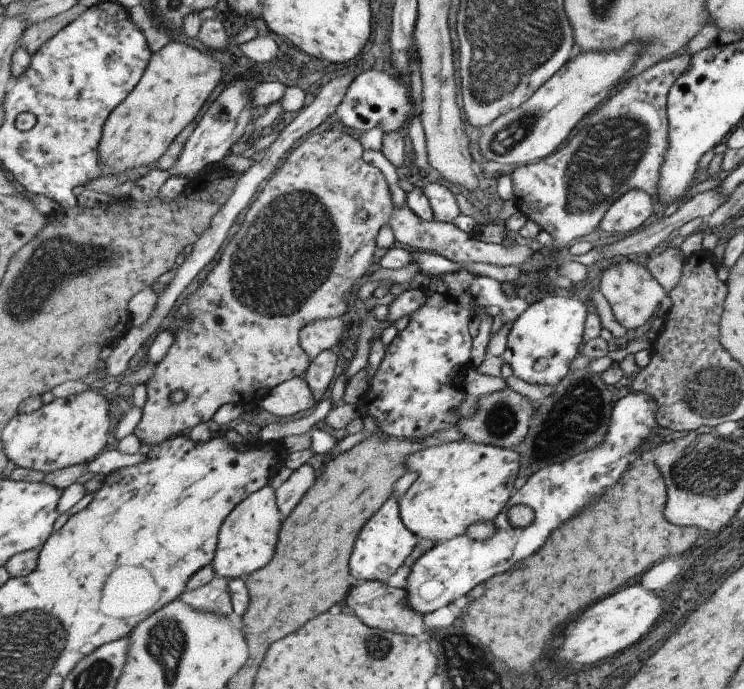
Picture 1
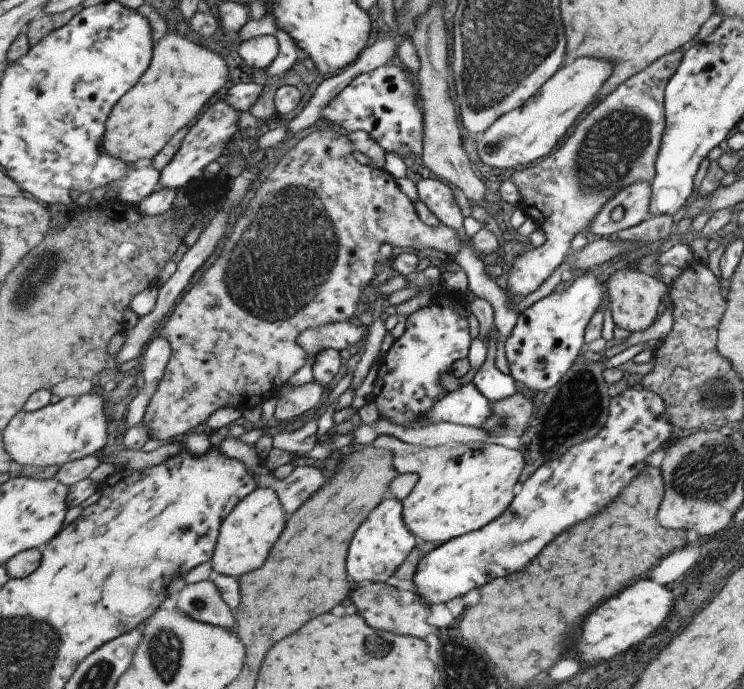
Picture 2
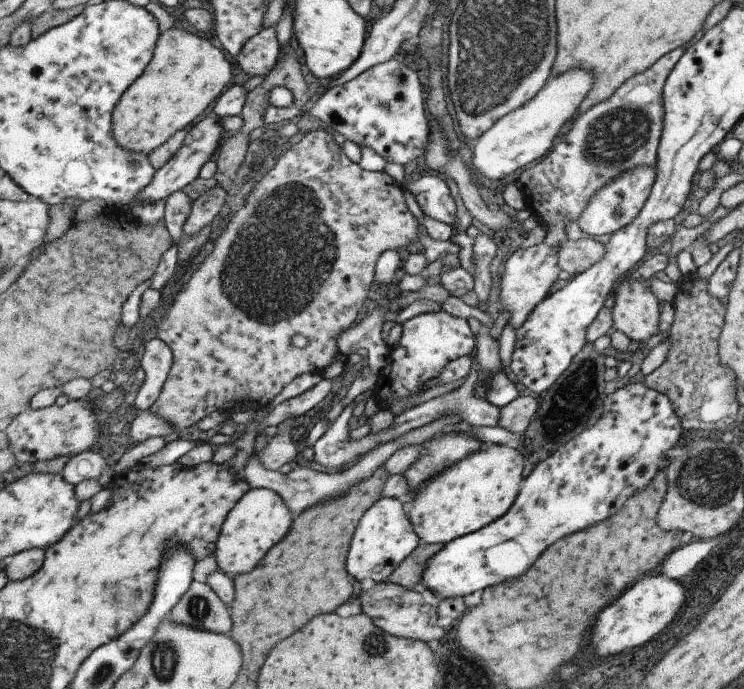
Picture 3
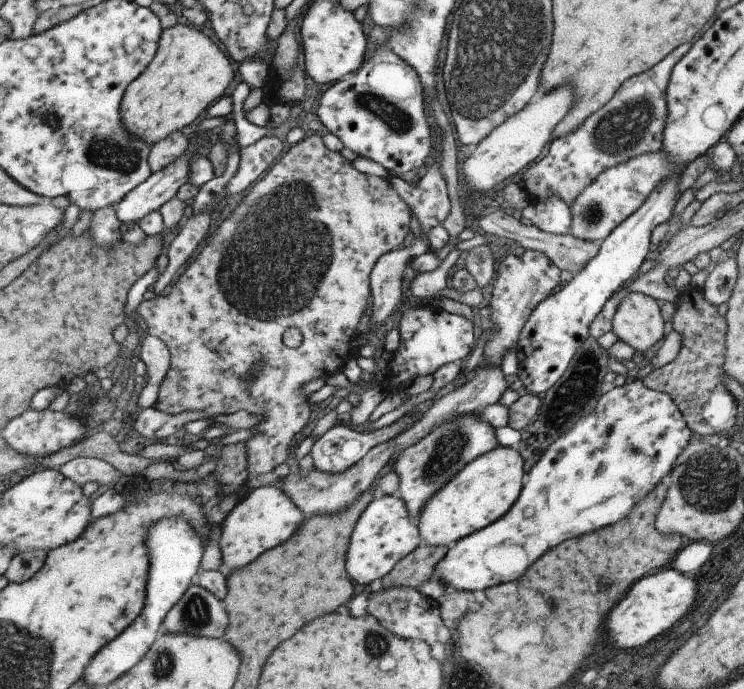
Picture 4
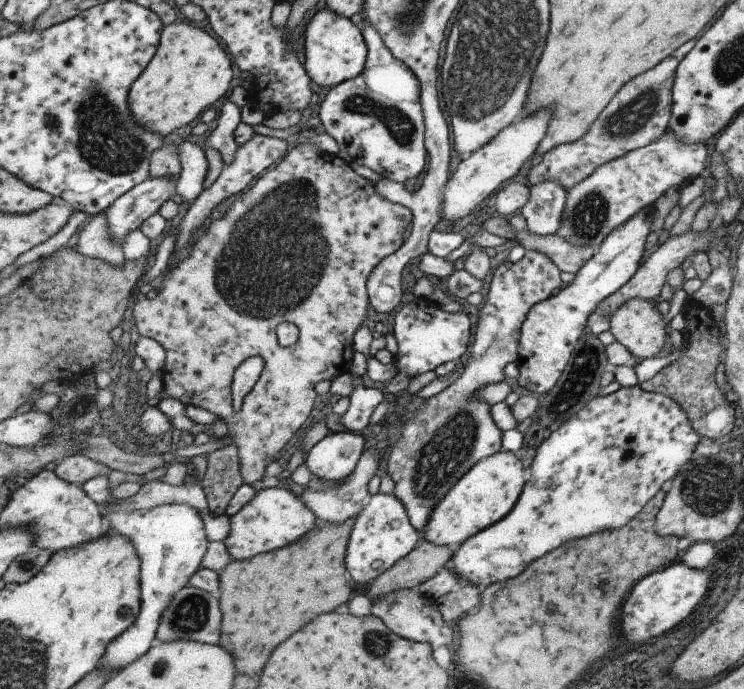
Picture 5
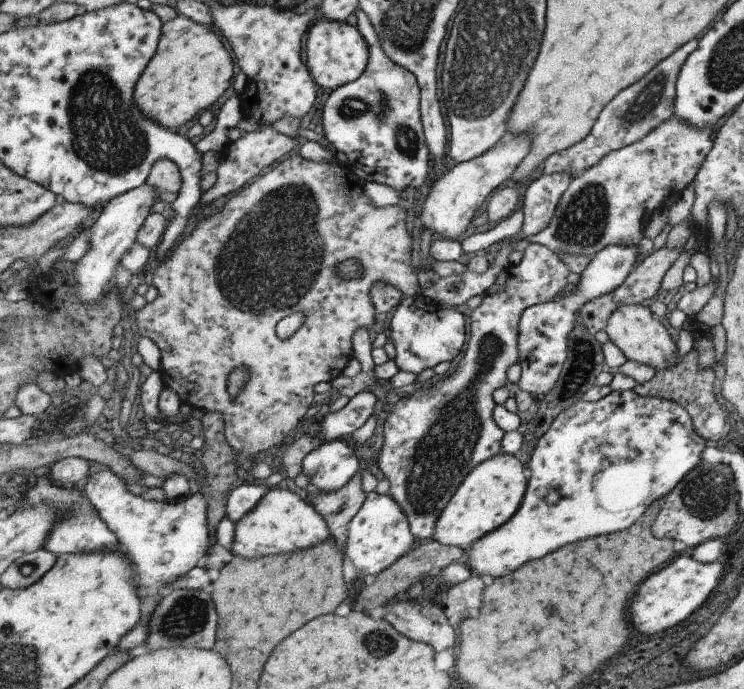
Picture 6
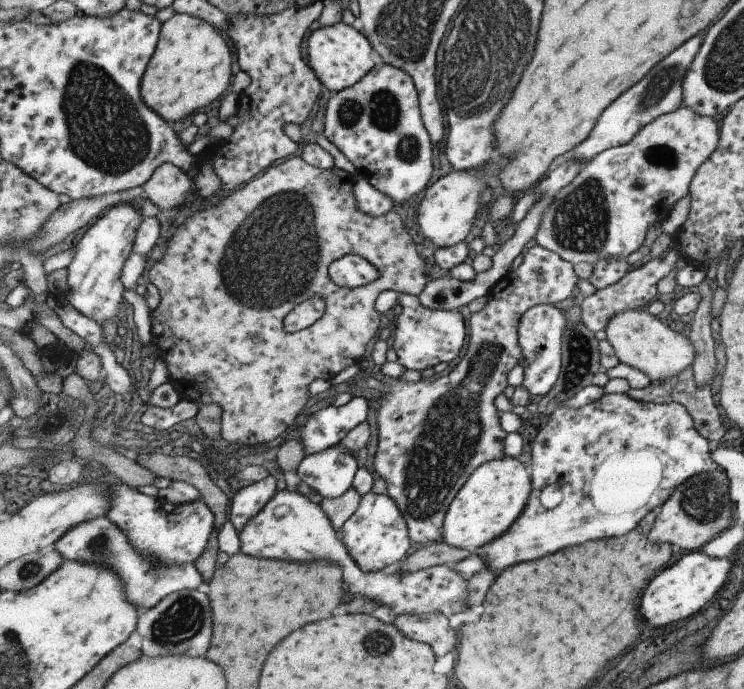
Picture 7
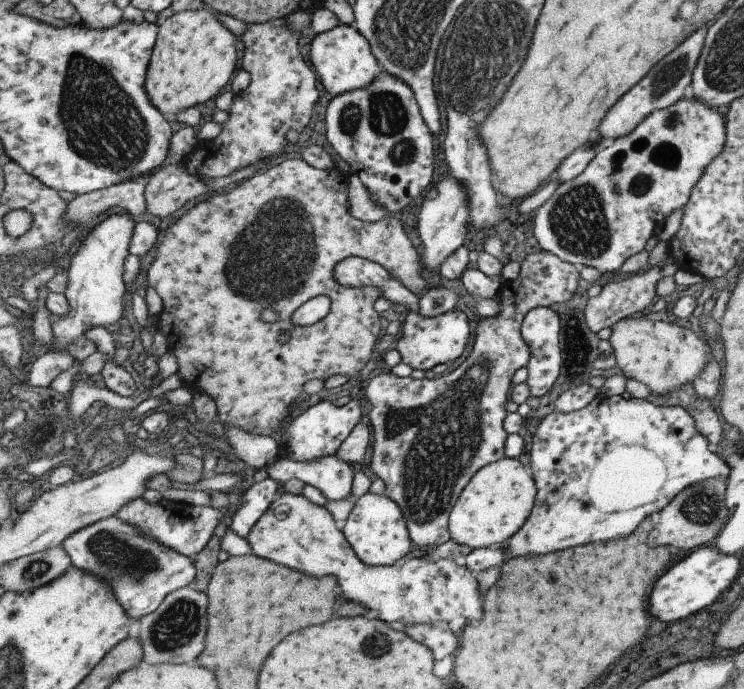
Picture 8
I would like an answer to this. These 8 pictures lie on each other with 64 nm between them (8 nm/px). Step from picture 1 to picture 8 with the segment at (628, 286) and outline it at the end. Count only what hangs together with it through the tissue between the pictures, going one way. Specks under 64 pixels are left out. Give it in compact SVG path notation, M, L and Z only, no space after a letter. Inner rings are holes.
M653 315L625 318L612 328L609 340L613 344L619 370L627 378L645 384L655 398L669 396L683 384L691 384L704 369L709 357L715 361L712 342L699 338L694 328L677 328L677 322L671 318L658 319Z

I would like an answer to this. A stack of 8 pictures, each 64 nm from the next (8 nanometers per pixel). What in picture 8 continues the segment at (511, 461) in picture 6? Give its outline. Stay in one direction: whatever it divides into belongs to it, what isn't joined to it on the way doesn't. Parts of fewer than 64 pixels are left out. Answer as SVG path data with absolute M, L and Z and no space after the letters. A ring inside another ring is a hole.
M506 457L485 466L455 504L450 518L451 539L474 550L507 545L531 518L537 498L538 487L533 473L529 467L523 466L521 460Z

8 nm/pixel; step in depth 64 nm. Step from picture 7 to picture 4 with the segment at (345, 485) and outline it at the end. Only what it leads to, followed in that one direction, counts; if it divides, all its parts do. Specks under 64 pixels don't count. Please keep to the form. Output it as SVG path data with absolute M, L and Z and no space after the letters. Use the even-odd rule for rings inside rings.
M414 408L413 412L409 411L394 423L365 434L357 432L357 430L353 430L353 428L349 428L345 422L338 422L329 432L324 432L318 440L314 441L309 453L314 468L319 470L319 472L327 472L327 474L341 474L346 472L349 468L355 466L357 462L365 458L371 448L374 448L379 443L387 442L387 440L391 440L391 438L395 439L398 435L403 433L405 428L409 429L409 426L413 426L413 424L419 420L419 416L421 416L421 410Z

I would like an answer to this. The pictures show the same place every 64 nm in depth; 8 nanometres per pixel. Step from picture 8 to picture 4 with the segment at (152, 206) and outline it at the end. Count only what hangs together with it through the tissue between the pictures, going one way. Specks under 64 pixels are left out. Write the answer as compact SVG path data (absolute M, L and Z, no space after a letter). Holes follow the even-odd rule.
M183 132L171 134L162 142L157 142L152 147L150 154L150 166L153 173L163 172L171 166L171 162L177 162L179 156L183 156L189 150L189 140Z

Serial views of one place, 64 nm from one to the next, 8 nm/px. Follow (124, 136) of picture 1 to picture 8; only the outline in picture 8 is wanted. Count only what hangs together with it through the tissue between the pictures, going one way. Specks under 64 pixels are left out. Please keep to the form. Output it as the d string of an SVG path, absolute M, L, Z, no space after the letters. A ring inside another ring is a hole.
M207 6L175 13L159 23L158 42L146 77L147 94L158 110L173 119L179 110L201 107L210 98L219 97L237 71L237 60L235 36L220 13Z

